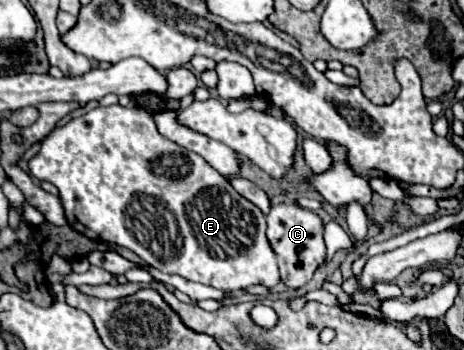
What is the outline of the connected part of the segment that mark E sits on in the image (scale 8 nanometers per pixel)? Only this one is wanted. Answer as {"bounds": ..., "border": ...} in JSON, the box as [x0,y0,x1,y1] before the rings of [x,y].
{"bounds":[28,104,280,292],"border":[[[120,104],[116,106],[98,106],[90,112],[86,112],[84,116],[78,116],[78,118],[72,118],[70,122],[66,122],[64,126],[56,126],[42,142],[40,142],[40,152],[28,162],[28,168],[30,168],[30,174],[38,180],[46,180],[50,184],[54,184],[60,192],[60,200],[62,200],[62,206],[64,206],[64,212],[66,212],[66,220],[68,224],[78,230],[80,234],[88,236],[90,240],[98,240],[98,242],[112,242],[112,244],[118,244],[122,248],[128,248],[132,250],[134,254],[138,254],[144,262],[148,262],[152,268],[158,268],[166,274],[178,274],[186,280],[192,280],[192,282],[200,282],[200,284],[206,284],[206,286],[212,286],[212,288],[218,288],[218,290],[224,290],[224,292],[234,292],[234,290],[244,290],[252,284],[262,284],[262,286],[268,286],[268,288],[274,288],[278,282],[280,282],[280,276],[278,276],[278,264],[276,264],[276,254],[272,252],[270,248],[270,242],[266,238],[266,218],[262,216],[262,212],[258,212],[258,208],[254,208],[254,204],[250,204],[246,198],[238,196],[238,192],[232,188],[232,184],[222,176],[218,174],[202,156],[198,156],[196,152],[190,152],[178,144],[174,144],[172,140],[164,138],[158,128],[156,128],[156,122],[154,122],[154,116],[144,110],[144,108],[124,108]]]}

